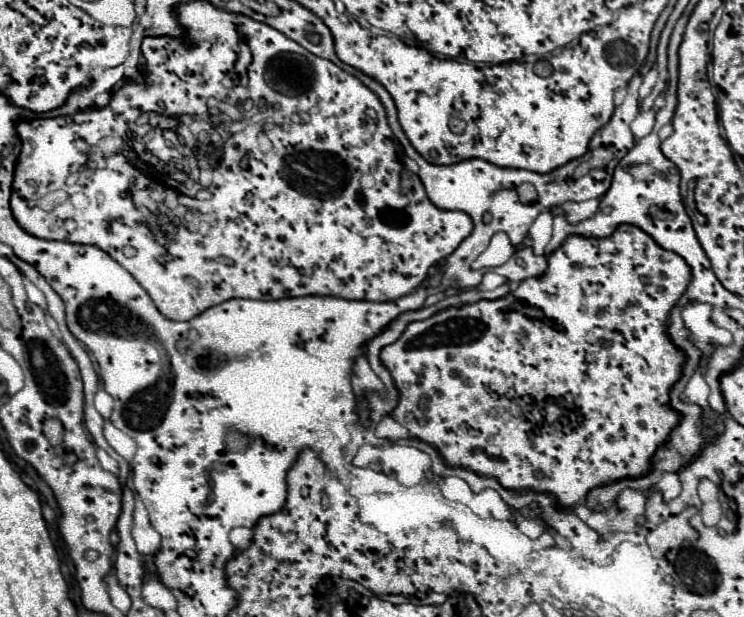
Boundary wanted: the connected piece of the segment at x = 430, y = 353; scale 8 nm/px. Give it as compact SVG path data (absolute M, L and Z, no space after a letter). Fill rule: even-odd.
M620 225L620 227L618 227L618 229L616 229L616 231L614 231L614 233L612 233L612 235L610 235L610 237L602 237L602 239L598 239L598 237L580 237L580 235L570 235L570 237L566 237L566 241L564 241L564 243L562 243L562 245L560 245L560 247L558 247L558 249L556 249L556 251L552 251L552 253L550 253L550 255L548 255L548 257L546 257L546 259L548 259L548 269L546 269L546 273L544 273L544 275L540 275L540 277L530 277L530 279L524 279L524 281L520 281L520 285L518 285L518 287L516 287L516 289L514 289L514 291L510 291L510 293L508 293L508 295L506 295L506 297L500 297L500 299L494 299L494 301L488 301L488 299L482 299L482 301L476 301L476 303L468 303L468 305L462 305L462 307L448 307L448 309L442 309L442 311L438 311L438 313L434 313L434 315L432 315L432 317L428 317L428 319L424 319L424 321L412 321L412 323L408 323L408 327L406 327L406 329L404 329L404 333L402 333L402 335L400 335L400 337L398 337L398 339L396 339L396 341L394 341L394 343L390 343L390 345L386 345L386 347L382 347L382 351L380 351L380 361L382 361L382 365L384 365L384 367L386 367L386 369L388 369L388 371L390 371L390 375L392 375L392 379L394 379L394 385L396 385L396 389L398 389L398 393L400 393L400 399L398 399L398 405L396 405L396 407L394 407L394 411L392 411L392 413L390 413L390 417L392 417L392 419L394 419L394 421L398 421L398 423L400 423L400 425L404 425L404 427L406 427L406 429L408 429L408 433L410 433L410 437L412 437L412 439L420 439L420 441L424 441L424 443L430 443L430 445L432 445L432 447L436 447L436 449L438 449L438 453L440 453L440 457L442 457L442 459L444 459L444 461L446 461L446 465L450 465L450 467L462 467L462 469L470 469L470 471L474 471L474 473L478 473L478 475L484 475L484 477L494 477L494 479L498 479L498 483L500 483L500 485L502 485L502 487L504 487L504 489L510 489L510 491L534 491L534 493L546 493L546 495L550 495L550 497L552 497L552 499L554 499L554 503L556 503L556 505L558 505L558 507L562 507L562 509L574 509L574 507L578 507L578 505L582 505L582 503L584 503L584 499L586 499L586 495L588 495L588 491L592 491L592 489L594 489L594 487L602 487L602 485L610 485L610 483L616 483L616 481L620 481L620 479L636 479L636 477L644 477L644 475L646 475L646 473L648 473L648 471L650 471L650 467L652 467L652 457L654 457L654 453L656 453L656 451L658 451L658 447L660 447L660 445L664 445L664 443L666 443L666 441L668 441L668 437L670 437L670 433L672 433L672 429L674 429L674 427L676 427L676 425L678 425L678 423L680 423L680 419L682 419L682 415L680 415L680 413L678 413L678 411L674 411L674 409L672 409L672 407L670 407L670 389L672 389L672 385L674 385L674 383L676 383L676 381L678 381L678 379L680 379L680 377L682 377L682 365L684 365L684 361L686 361L686 355L684 355L684 351L682 351L682 349L678 349L678 347L676 347L676 345L674 345L674 343L672 343L672 339L670 339L670 335L668 335L668 323L670 323L670 311L672 311L672 307L674 307L674 305L676 305L676 303L678 303L678 299L680 299L680 297L682 297L682 293L684 293L684 291L686 291L686 287L688 287L688 283L690 283L690 277L692 277L692 269L690 269L690 265L688 265L688 263L686 263L686 261L684 261L684 259L682 259L682 257L680 257L680 255L678 255L678 253L674 253L674 251L668 251L668 249L662 249L662 247L660 247L660 245L658 245L658 243L656 243L656 241L654 241L654 239L652 239L652 237L650 237L650 235L648 235L648 233L644 233L644 231L642 231L642 229L640 229L640 227L636 227L636 225ZM548 395L552 395L552 397L564 397L564 401L566 401L566 403L568 403L568 405L570 405L570 407L572 407L572 405L574 405L574 407L578 407L578 409L580 409L580 411L582 411L582 417L580 417L580 419L576 419L576 417L574 417L574 415L570 415L570 417L568 417L568 421L558 421L558 423L554 423L554 427L552 427L552 429L550 429L550 427L546 427L546 425L544 425L544 413L542 413L542 409L540 409L540 405L538 405L538 401L542 401L542 399L546 399L546 397L548 397ZM530 427L540 427L540 431L538 431L538 437L535 437L535 435L536 435L536 433L535 433L535 431L530 431L530 432L529 432L529 433L528 433L528 429L530 429Z

